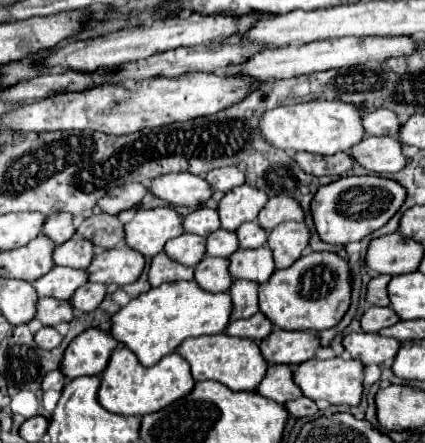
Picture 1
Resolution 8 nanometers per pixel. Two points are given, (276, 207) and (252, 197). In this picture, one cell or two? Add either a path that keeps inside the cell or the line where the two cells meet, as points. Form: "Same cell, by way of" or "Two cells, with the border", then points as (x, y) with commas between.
Two cells, with the border (257, 221), (258, 214), (260, 213), (260, 210), (262, 210), (262, 208), (264, 208), (264, 206), (266, 205), (266, 202), (268, 202), (269, 197)

